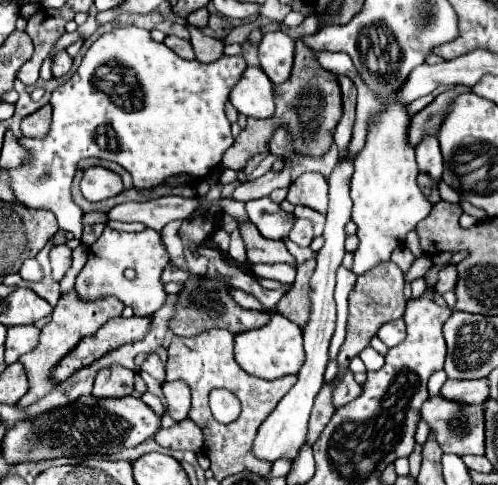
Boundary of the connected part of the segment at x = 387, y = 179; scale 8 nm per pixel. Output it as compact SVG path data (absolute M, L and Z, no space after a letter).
M406 105L390 107L386 115L374 119L366 137L366 145L354 161L356 171L352 175L350 197L354 201L352 221L358 227L356 235L360 239L352 267L356 275L364 275L378 263L388 261L394 249L404 247L406 233L416 229L416 225L430 213L432 207L432 203L428 203L416 185L418 165L414 161L414 149L406 147L406 123Z

